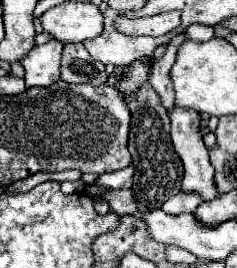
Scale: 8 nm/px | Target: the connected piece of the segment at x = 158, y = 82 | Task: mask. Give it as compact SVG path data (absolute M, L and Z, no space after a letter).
M177 35L175 39L171 39L171 43L167 45L165 55L159 61L153 61L151 65L151 75L149 75L149 85L157 91L163 107L169 111L175 107L173 103L173 83L169 79L169 69L175 63L175 53L179 49L179 45L185 41L185 35Z

